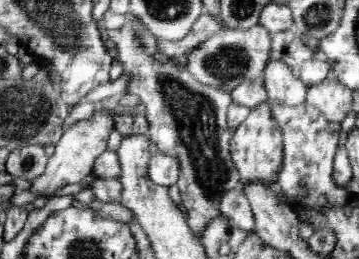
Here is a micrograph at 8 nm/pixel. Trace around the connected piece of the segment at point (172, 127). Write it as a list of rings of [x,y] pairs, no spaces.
[[[137,19],[136,21],[126,20],[119,30],[107,29],[109,40],[117,48],[117,58],[123,65],[122,74],[131,75],[131,81],[126,87],[127,93],[139,97],[140,107],[137,111],[143,110],[143,117],[149,123],[148,139],[163,154],[175,157],[179,163],[179,187],[181,200],[186,210],[186,221],[199,238],[205,231],[205,226],[214,218],[222,214],[220,211],[221,196],[236,187],[240,187],[240,175],[236,171],[236,165],[232,163],[230,143],[232,134],[229,131],[227,123],[228,109],[232,104],[231,90],[223,92],[218,88],[201,84],[187,70],[177,67],[177,60],[174,57],[167,57],[159,52],[157,47],[157,38],[151,34],[151,31]]]

